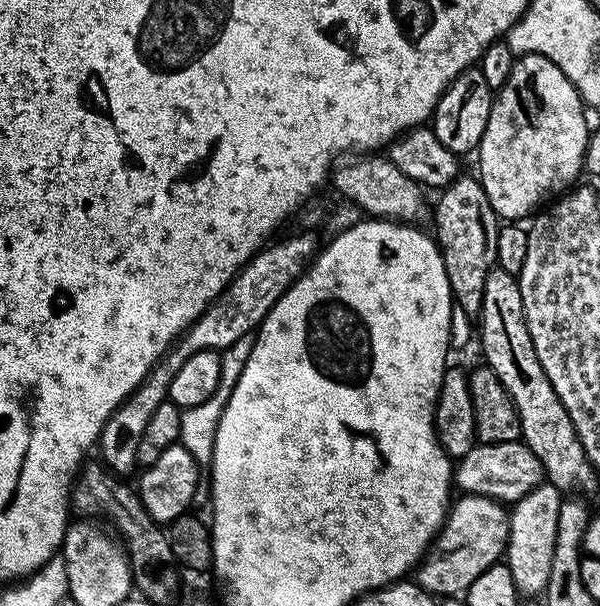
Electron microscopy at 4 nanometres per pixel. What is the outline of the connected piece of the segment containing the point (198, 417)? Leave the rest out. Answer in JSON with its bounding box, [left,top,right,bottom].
[179,335,253,509]

